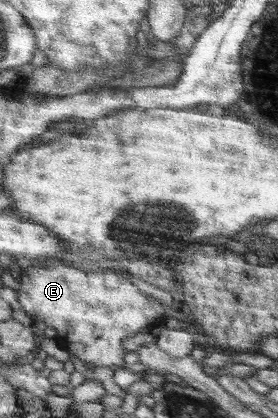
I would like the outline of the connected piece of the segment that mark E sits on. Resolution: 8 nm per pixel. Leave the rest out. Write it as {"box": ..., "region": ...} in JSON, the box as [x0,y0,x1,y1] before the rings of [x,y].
{"box":[16,263,169,369],"region":[[[68,263],[24,273],[16,287],[23,309],[35,322],[42,321],[57,329],[61,347],[94,367],[124,369],[128,350],[124,341],[149,328],[161,326],[169,308],[158,299],[140,291],[132,281],[110,268],[103,272],[82,271]]]}

